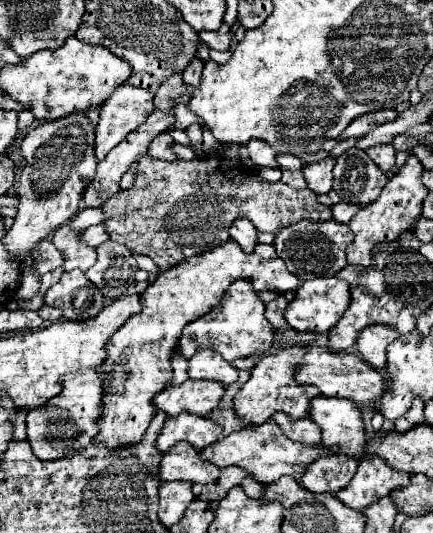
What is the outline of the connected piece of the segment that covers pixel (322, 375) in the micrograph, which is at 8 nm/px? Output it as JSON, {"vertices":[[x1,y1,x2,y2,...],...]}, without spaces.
{"vertices":[[309,342,307,352,299,362,299,368,295,370,295,382,301,386,317,386,323,396,335,396,335,398,349,398,353,402,367,402,373,404,381,398,381,392,385,392,385,378,369,368,361,358,349,352,327,352,327,346,319,346]]}

